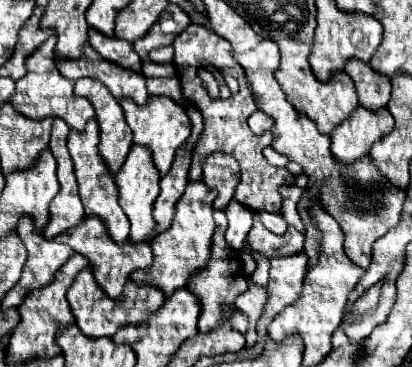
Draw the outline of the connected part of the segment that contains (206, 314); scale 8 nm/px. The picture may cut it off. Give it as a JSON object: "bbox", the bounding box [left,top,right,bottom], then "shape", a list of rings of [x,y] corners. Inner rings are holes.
{"bbox":[188,212,248,334],"shape":[[[214,212],[214,220],[216,220],[216,232],[214,232],[214,240],[212,240],[212,256],[210,256],[210,262],[204,270],[200,270],[198,274],[194,274],[194,278],[190,278],[190,286],[188,290],[200,300],[200,318],[198,318],[198,330],[208,334],[218,320],[224,318],[224,306],[232,306],[236,296],[244,293],[248,289],[248,283],[246,274],[242,270],[242,264],[240,264],[240,258],[234,250],[230,250],[224,240],[224,232],[226,232],[226,216],[224,212]],[[214,246],[222,246],[222,248],[214,248]]]}

